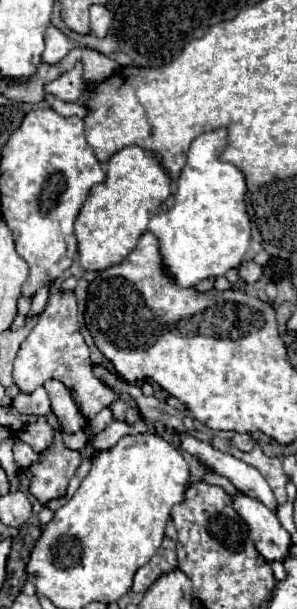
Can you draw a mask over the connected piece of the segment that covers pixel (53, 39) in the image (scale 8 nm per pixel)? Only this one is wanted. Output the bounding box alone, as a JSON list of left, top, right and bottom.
[42,26,72,66]

